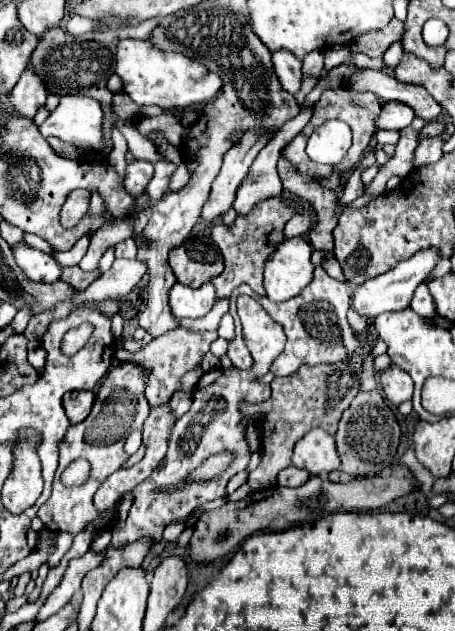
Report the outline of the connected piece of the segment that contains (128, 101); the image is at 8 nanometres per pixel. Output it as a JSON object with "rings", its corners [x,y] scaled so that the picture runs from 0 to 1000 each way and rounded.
{"rings":[[[255,146],[246,158],[251,177],[264,184],[264,190],[290,190],[295,184],[343,184],[356,181],[360,174],[347,168],[303,168],[277,146]]]}

